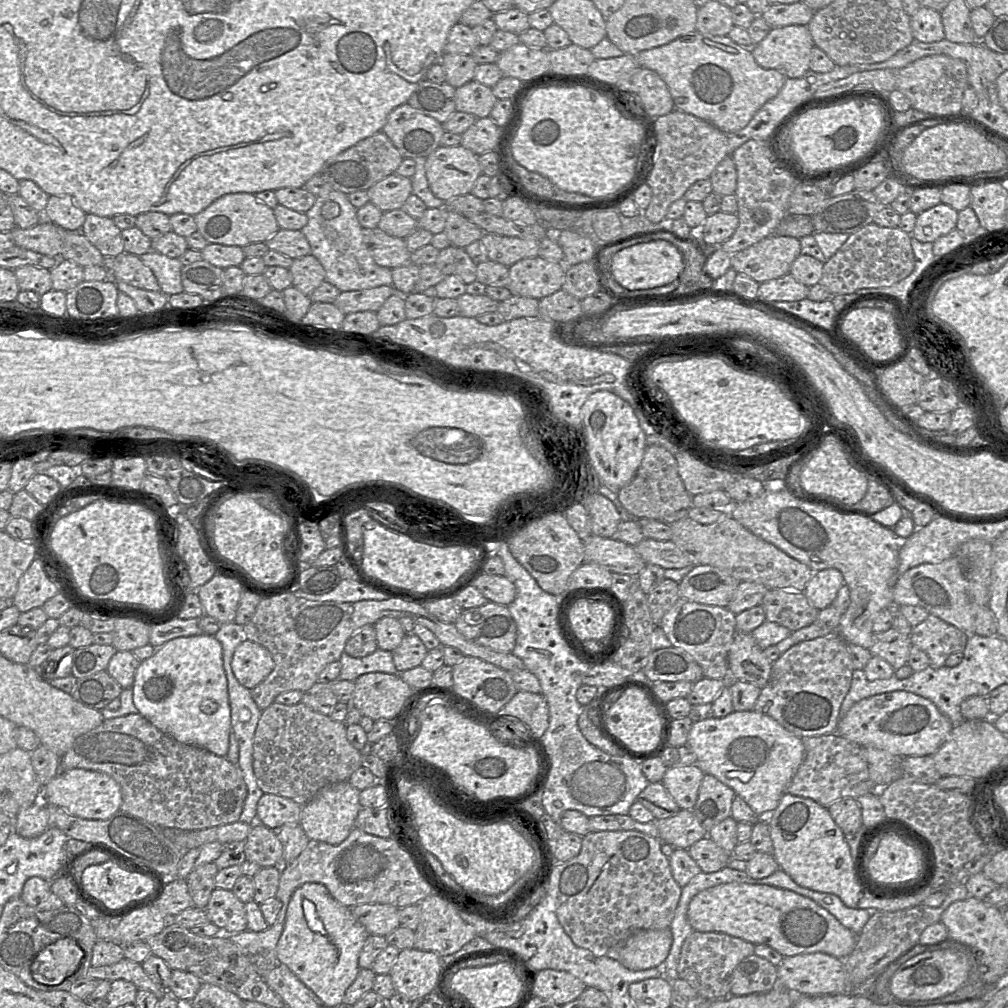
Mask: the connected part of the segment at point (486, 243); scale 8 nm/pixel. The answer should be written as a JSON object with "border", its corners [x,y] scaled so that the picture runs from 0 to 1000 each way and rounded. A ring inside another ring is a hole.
{"border":[[[479,231],[476,239],[485,258],[503,265],[516,257],[534,254],[536,240],[492,231]]]}

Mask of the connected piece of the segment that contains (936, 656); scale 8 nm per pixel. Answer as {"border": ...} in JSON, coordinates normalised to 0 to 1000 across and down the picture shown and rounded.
{"border":[[[924,609],[903,627],[904,639],[920,649],[925,663],[937,661],[942,649],[955,647],[959,633],[957,627]]]}

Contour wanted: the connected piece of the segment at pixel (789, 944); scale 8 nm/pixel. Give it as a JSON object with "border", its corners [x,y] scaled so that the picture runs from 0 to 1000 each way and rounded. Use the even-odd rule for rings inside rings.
{"border":[[[738,875],[716,876],[694,884],[684,896],[682,911],[688,924],[715,925],[749,938],[762,938],[777,949],[815,944],[838,951],[851,928],[802,890],[783,882]]]}

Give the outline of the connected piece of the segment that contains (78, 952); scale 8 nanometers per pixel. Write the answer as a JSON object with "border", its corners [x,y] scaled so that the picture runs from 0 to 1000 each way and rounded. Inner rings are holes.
{"border":[[[59,932],[37,946],[30,958],[31,967],[39,976],[59,977],[75,964],[82,949],[83,943],[74,933]]]}

